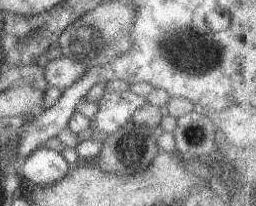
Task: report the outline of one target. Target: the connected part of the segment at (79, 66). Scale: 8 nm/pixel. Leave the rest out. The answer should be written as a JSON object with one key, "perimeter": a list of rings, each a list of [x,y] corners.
{"perimeter":[[[68,57],[49,60],[43,68],[43,77],[49,88],[54,86],[64,92],[85,73],[88,65],[89,62],[86,60]]]}

